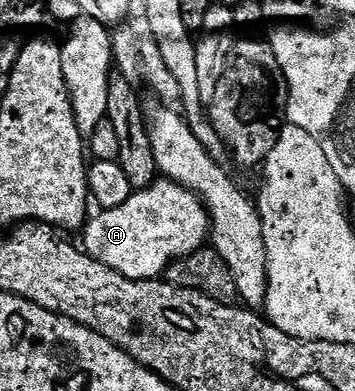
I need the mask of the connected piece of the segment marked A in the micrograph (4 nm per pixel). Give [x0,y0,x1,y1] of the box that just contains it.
[83,180,210,282]

